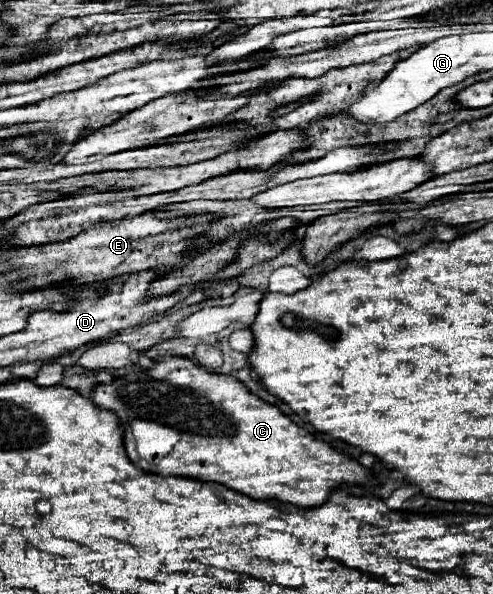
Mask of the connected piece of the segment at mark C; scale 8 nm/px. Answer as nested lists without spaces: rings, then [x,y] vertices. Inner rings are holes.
[[[166,355],[144,373],[118,375],[112,379],[112,383],[100,383],[90,391],[90,401],[100,409],[108,409],[116,417],[120,417],[124,427],[124,446],[127,456],[136,467],[148,473],[182,475],[182,477],[194,477],[202,481],[216,481],[252,499],[280,499],[298,507],[322,505],[328,499],[330,491],[334,491],[340,483],[372,486],[379,484],[371,470],[362,467],[354,459],[344,457],[342,453],[334,451],[328,443],[316,439],[312,433],[292,423],[290,417],[286,417],[276,405],[270,405],[260,397],[252,395],[244,387],[244,383],[240,383],[236,377],[206,371],[206,367],[200,367],[188,357]],[[132,419],[150,419],[176,429],[180,433],[178,445],[174,445],[174,449],[158,465],[150,461],[142,461],[142,457],[133,455],[137,451],[130,426]]]

